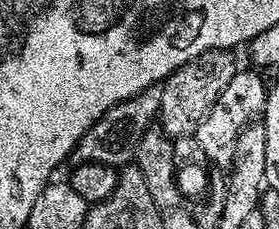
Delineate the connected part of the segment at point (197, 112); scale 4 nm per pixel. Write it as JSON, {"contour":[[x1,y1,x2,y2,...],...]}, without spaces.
{"contour":[[233,50,208,51,201,59,184,64,166,78,162,83,163,97,156,118,162,132,173,140,185,135,193,136,197,132,200,121,204,121,208,109,216,103,216,97,224,93,224,85,228,85,240,70,239,64,234,64,234,55]]}

